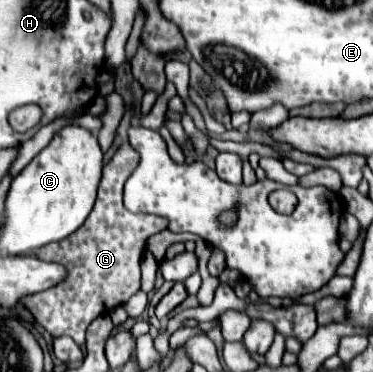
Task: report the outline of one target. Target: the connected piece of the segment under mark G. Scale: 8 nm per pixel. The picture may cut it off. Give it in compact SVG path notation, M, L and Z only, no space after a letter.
M129 143L121 145L113 159L103 167L97 201L87 221L77 229L77 233L71 233L71 237L35 251L35 255L43 257L45 261L61 261L69 271L67 283L63 281L63 285L55 285L43 293L25 297L23 301L37 323L53 337L67 335L73 337L77 345L85 345L85 331L89 323L95 317L127 303L127 299L141 289L139 261L145 251L147 239L153 233L163 231L167 227L167 221L163 221L163 217L159 215L131 213L125 209L123 185L137 163L139 155L135 153L135 149Z

